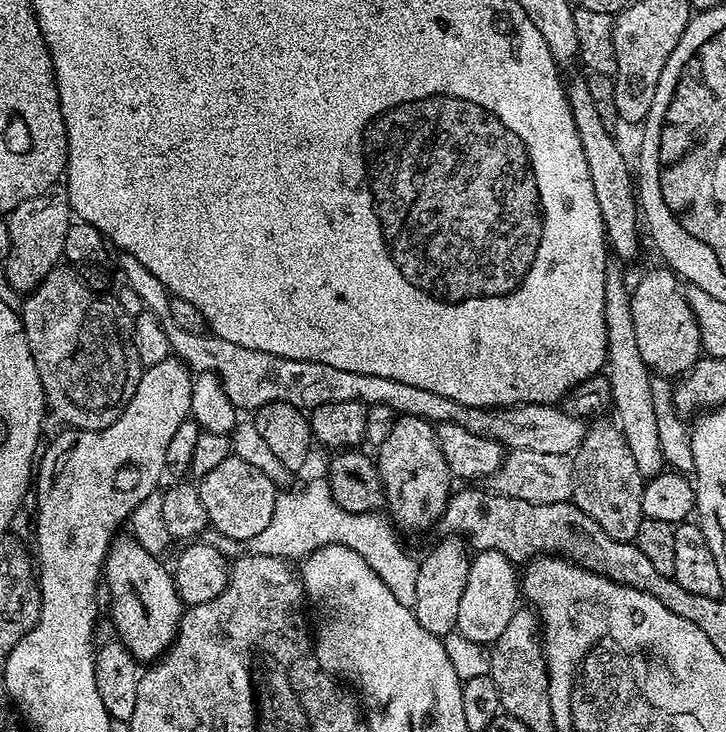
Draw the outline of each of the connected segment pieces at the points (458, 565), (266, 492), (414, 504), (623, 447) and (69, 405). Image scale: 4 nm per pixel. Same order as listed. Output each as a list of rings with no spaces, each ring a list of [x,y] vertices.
[[[451,534],[445,535],[419,561],[418,587],[414,597],[413,614],[430,634],[443,638],[456,631],[458,605],[462,602],[462,593],[466,591],[466,574],[470,574],[470,549],[463,539]]]
[[[231,455],[210,474],[199,477],[198,487],[202,494],[202,506],[206,506],[208,523],[219,535],[235,540],[254,538],[254,534],[262,534],[266,526],[270,526],[270,518],[274,518],[274,502],[278,486],[262,470],[250,466],[250,462],[242,462],[242,458]]]
[[[400,416],[394,430],[386,437],[386,442],[378,446],[375,453],[376,468],[380,472],[380,485],[384,487],[386,512],[393,525],[405,528],[408,532],[420,532],[423,528],[439,525],[440,515],[446,510],[448,498],[454,491],[454,477],[448,469],[439,442],[436,440],[436,429],[428,420],[413,416]]]
[[[606,420],[593,423],[585,431],[583,441],[573,453],[572,461],[575,470],[572,502],[590,518],[594,518],[602,530],[616,541],[635,541],[638,527],[645,517],[642,494],[646,484],[626,444],[624,433],[617,425],[606,423]]]
[[[57,266],[54,270],[50,270],[50,274],[46,274],[46,278],[42,278],[42,282],[32,292],[27,293],[23,297],[24,308],[20,312],[20,321],[24,323],[24,333],[26,334],[26,342],[30,346],[30,354],[34,358],[34,366],[38,366],[38,378],[44,387],[44,398],[47,407],[63,423],[70,428],[85,428],[86,430],[102,430],[106,426],[110,426],[122,414],[122,410],[126,410],[126,406],[130,402],[130,398],[134,398],[134,390],[140,381],[140,373],[142,365],[138,358],[138,350],[134,346],[134,338],[132,337],[132,321],[133,317],[128,316],[128,312],[112,297],[112,294],[95,292],[90,290],[90,286],[86,286],[83,275],[72,266]]]

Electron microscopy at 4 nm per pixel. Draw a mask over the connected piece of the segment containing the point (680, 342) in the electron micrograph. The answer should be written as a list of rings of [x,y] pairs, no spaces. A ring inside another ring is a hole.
[[[667,266],[652,268],[644,272],[640,281],[631,289],[632,313],[634,314],[634,338],[638,338],[638,350],[642,354],[642,362],[657,376],[679,378],[689,372],[702,358],[700,343],[700,327],[694,318],[694,310],[690,310],[688,293],[679,276]]]

